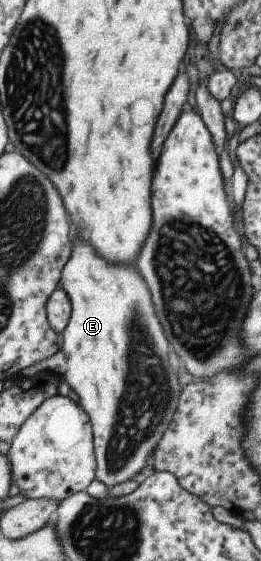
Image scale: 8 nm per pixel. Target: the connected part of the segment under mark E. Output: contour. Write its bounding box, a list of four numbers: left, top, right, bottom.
[21,238,183,490]

